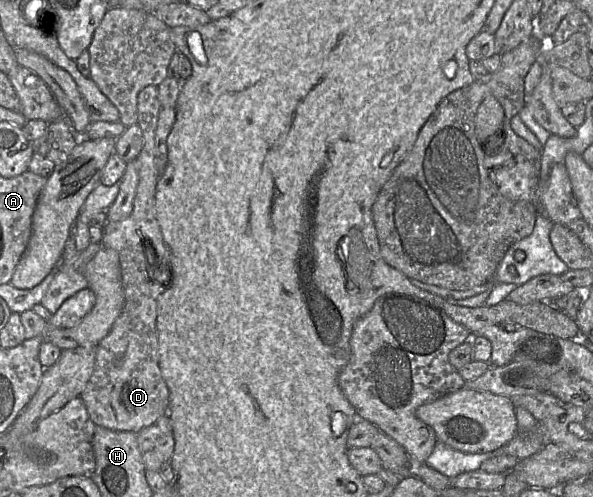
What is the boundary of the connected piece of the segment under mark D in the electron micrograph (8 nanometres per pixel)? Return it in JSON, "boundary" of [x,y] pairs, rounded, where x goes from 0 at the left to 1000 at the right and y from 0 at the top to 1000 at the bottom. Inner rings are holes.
{"boundary":[[[251,171],[245,175],[241,181],[236,183],[233,189],[233,205],[231,205],[231,219],[233,219],[233,245],[231,249],[236,254],[241,274],[243,274],[243,290],[239,302],[233,316],[229,318],[229,336],[233,342],[234,352],[234,366],[231,374],[229,392],[224,404],[224,419],[219,433],[207,441],[206,445],[199,447],[180,447],[177,457],[174,459],[174,481],[172,481],[172,495],[187,499],[194,503],[201,513],[201,527],[202,527],[202,545],[204,545],[204,565],[206,577],[209,586],[209,616],[204,626],[204,632],[192,648],[185,668],[179,678],[175,678],[162,696],[162,720],[160,720],[160,734],[159,744],[150,761],[142,785],[135,793],[135,801],[140,805],[142,815],[147,823],[147,829],[162,857],[172,857],[192,867],[218,867],[233,873],[241,861],[250,859],[253,855],[263,853],[266,843],[283,833],[285,827],[285,783],[283,777],[273,757],[273,748],[268,736],[268,716],[266,716],[266,676],[265,676],[265,660],[263,660],[263,646],[265,646],[265,616],[266,616],[266,598],[270,592],[277,588],[282,579],[282,565],[280,565],[280,549],[278,555],[270,555],[268,549],[268,517],[270,513],[270,485],[277,491],[277,481],[273,473],[273,465],[270,453],[265,443],[265,429],[263,429],[263,378],[265,366],[268,360],[268,344],[265,342],[263,328],[260,324],[260,296],[261,296],[261,268],[265,258],[266,233],[268,223],[272,219],[272,209],[266,199],[266,173]]]}

